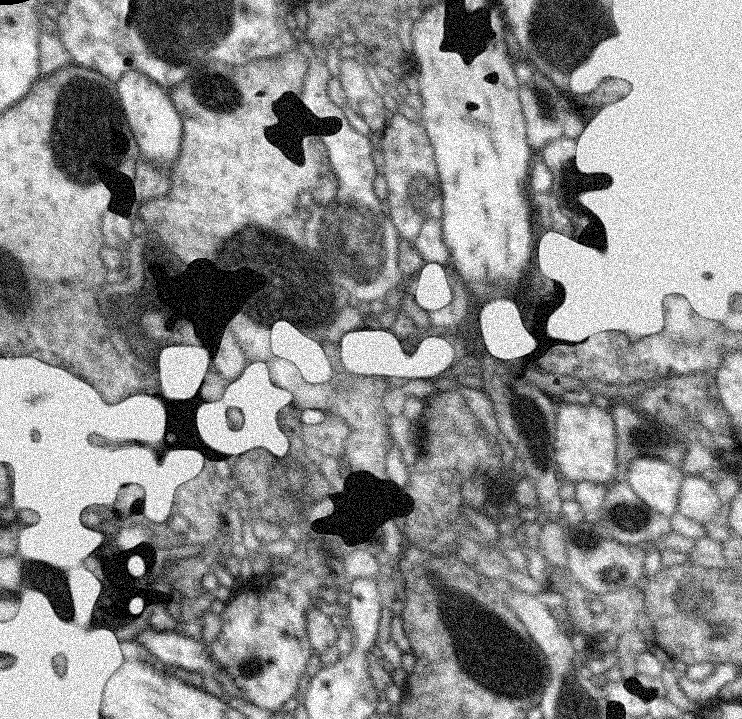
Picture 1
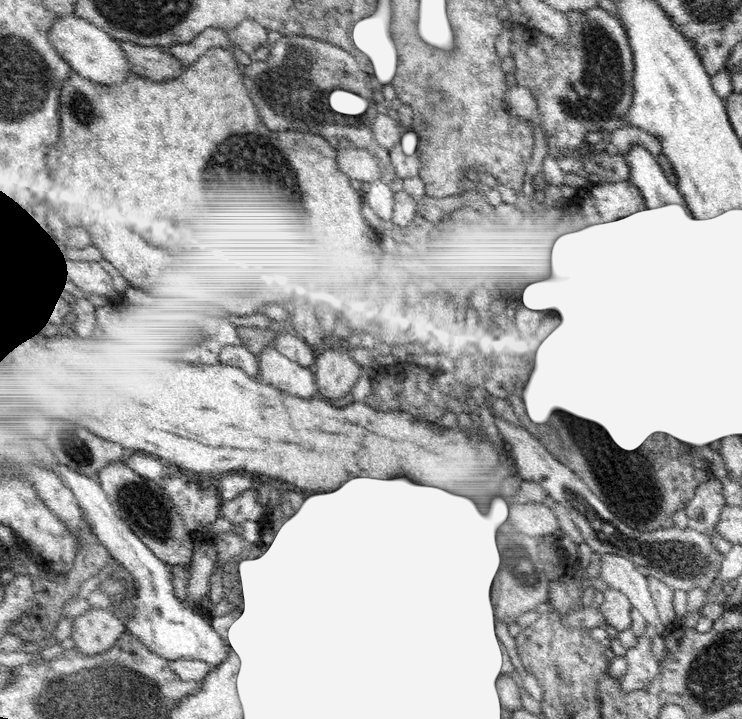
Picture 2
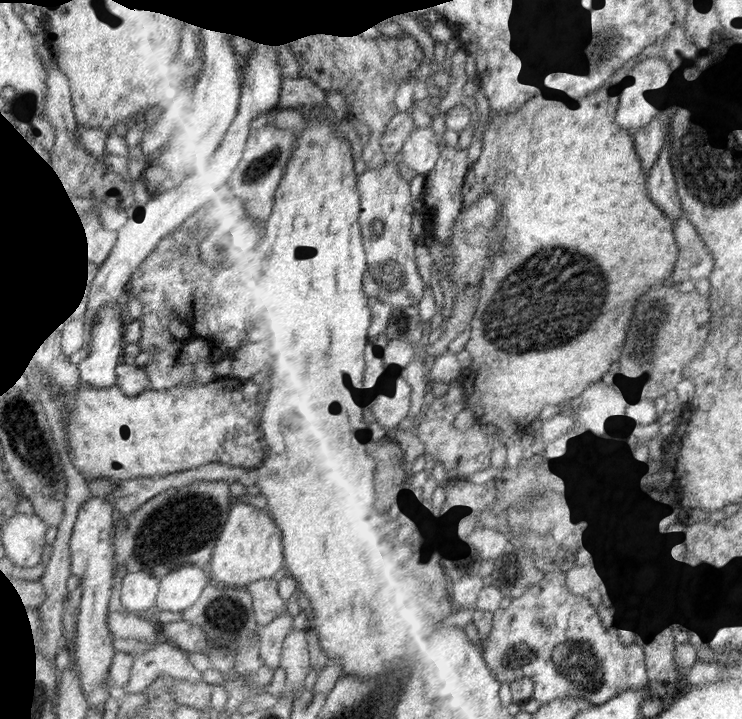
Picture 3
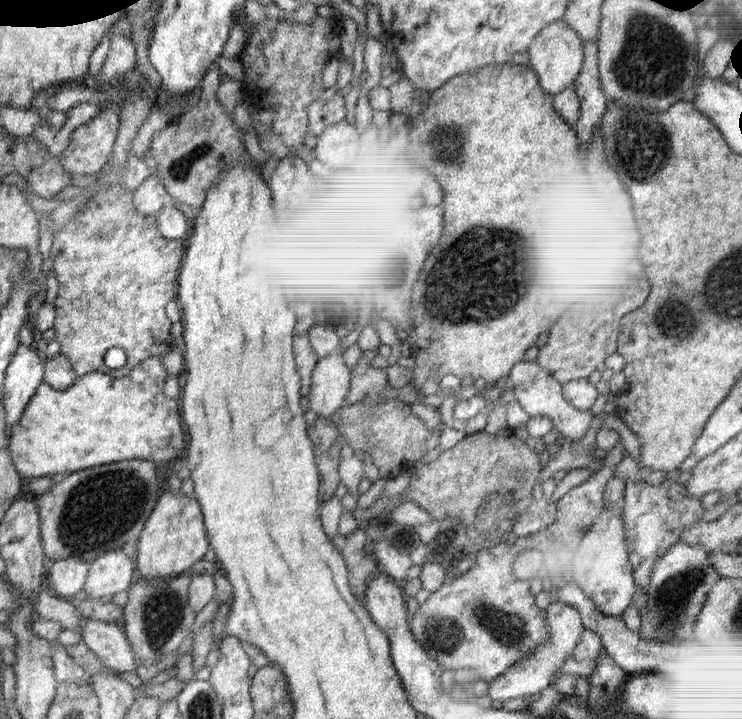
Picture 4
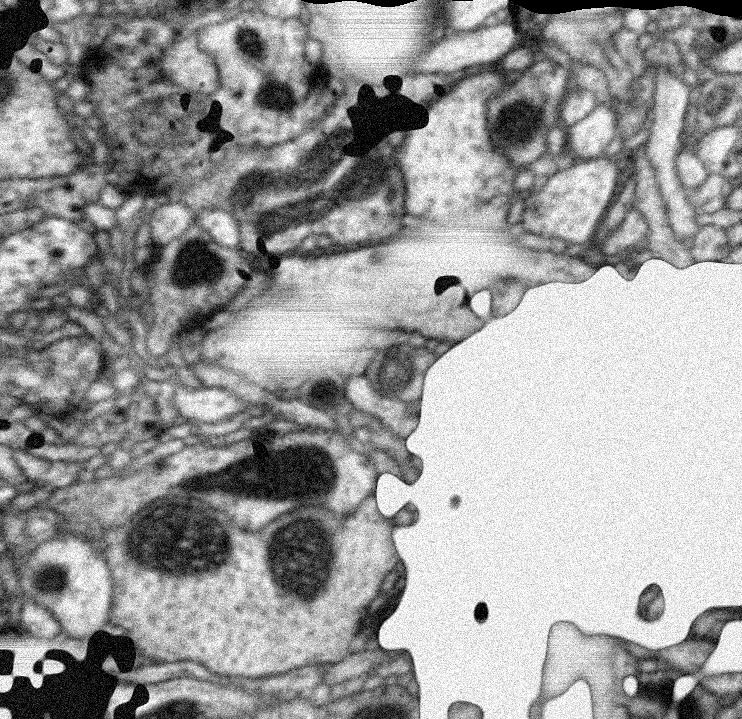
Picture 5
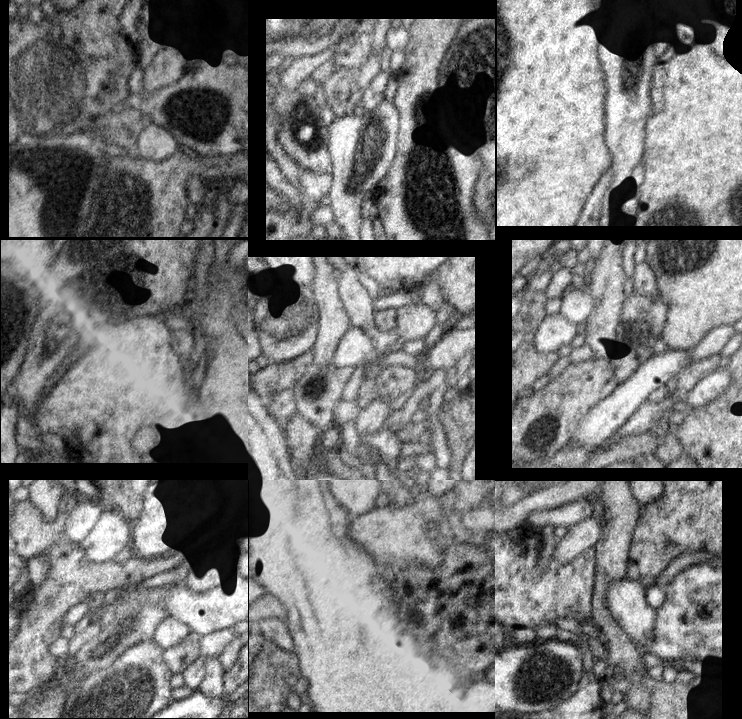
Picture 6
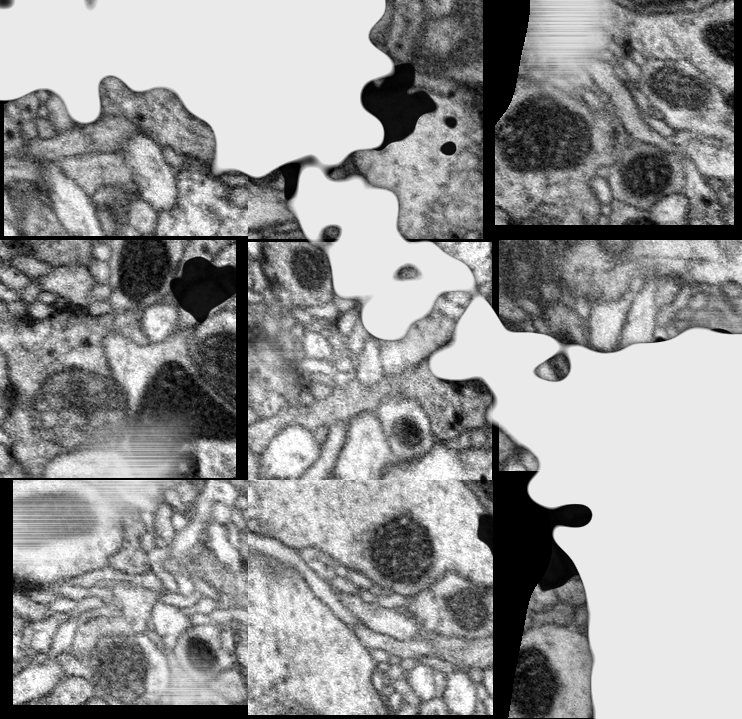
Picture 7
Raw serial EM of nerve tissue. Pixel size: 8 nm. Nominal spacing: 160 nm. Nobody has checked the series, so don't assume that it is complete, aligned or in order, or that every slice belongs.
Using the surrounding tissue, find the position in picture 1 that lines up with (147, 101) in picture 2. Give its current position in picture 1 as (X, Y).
(185, 157)

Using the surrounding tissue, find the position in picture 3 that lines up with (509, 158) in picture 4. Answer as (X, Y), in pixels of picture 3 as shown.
(588, 178)

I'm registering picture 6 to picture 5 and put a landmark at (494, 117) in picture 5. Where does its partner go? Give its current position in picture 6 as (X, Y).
(76, 419)

